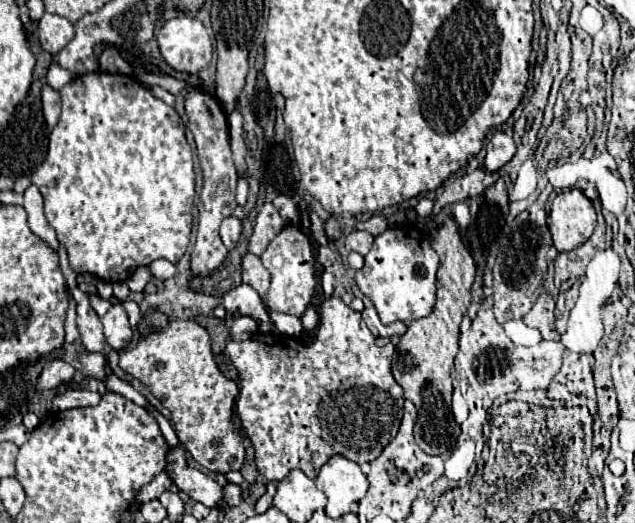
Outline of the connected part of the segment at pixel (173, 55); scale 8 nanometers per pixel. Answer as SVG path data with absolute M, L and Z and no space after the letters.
M194 16L166 20L156 38L160 54L178 72L198 74L210 64L212 40L204 24Z

